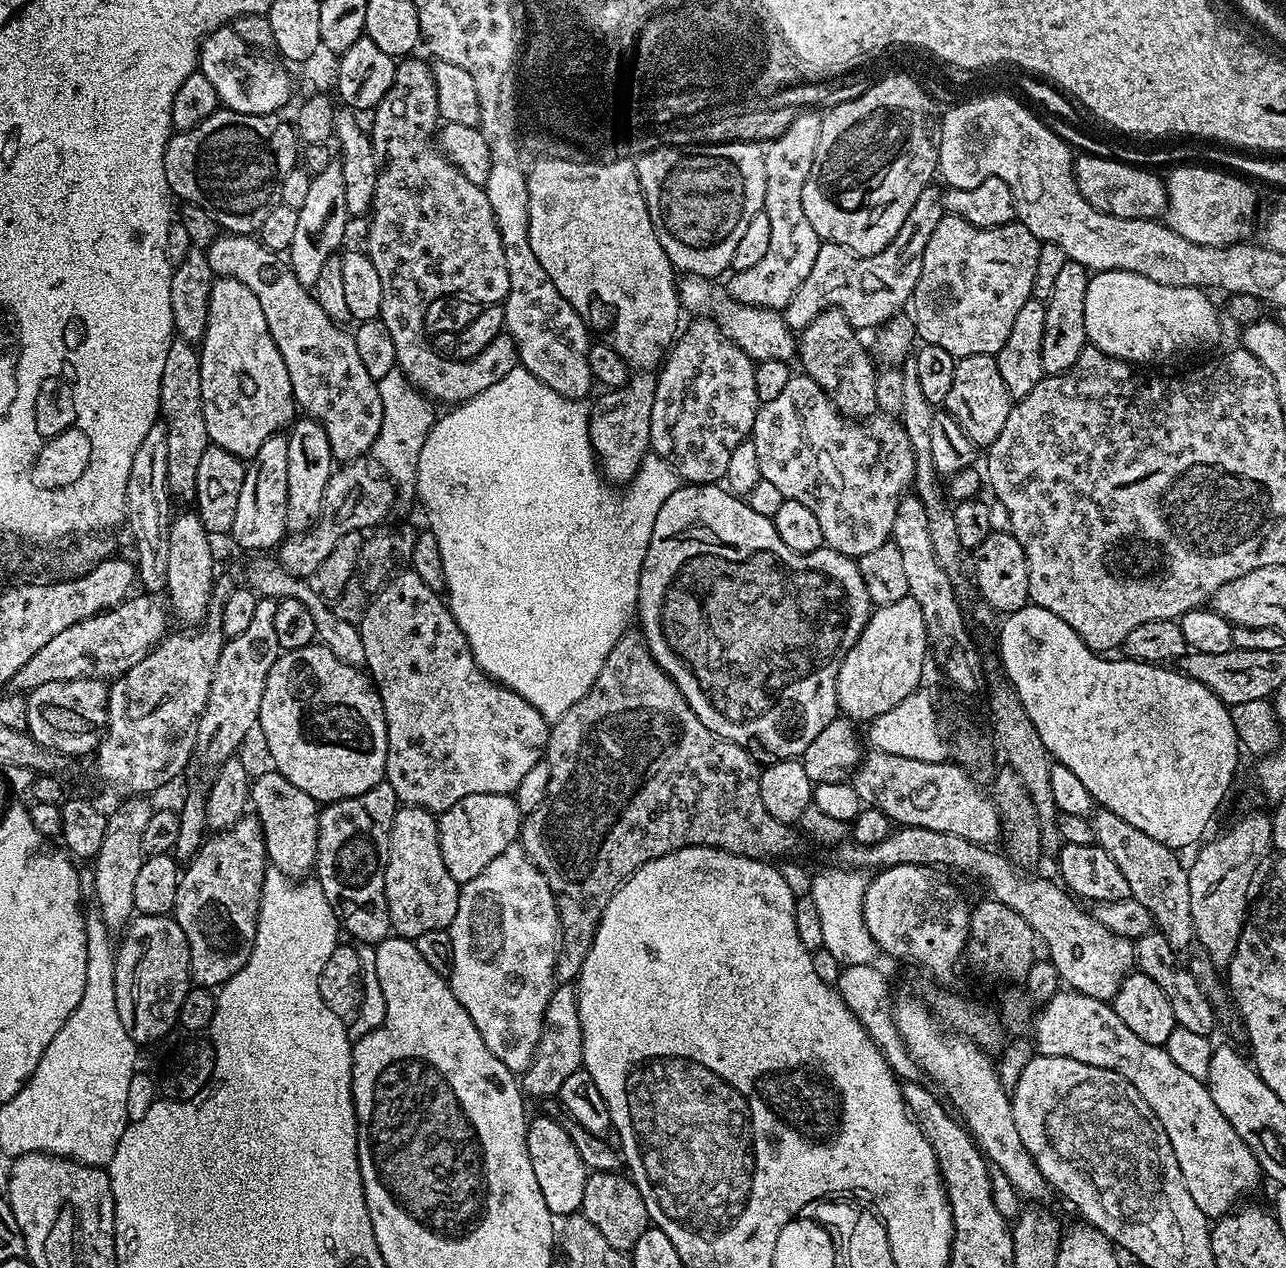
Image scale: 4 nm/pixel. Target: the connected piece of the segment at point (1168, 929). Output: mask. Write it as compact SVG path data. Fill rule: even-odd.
M1097 807L1091 813L1092 832L1095 843L1110 858L1114 858L1114 866L1122 870L1122 878L1126 878L1126 886L1130 886L1131 899L1142 902L1146 910L1150 910L1152 923L1159 932L1170 942L1170 946L1177 950L1193 947L1194 926L1190 918L1190 882L1187 867L1182 863L1175 851L1167 848L1162 842L1154 842L1150 834L1142 834L1138 826L1130 826L1118 814L1110 810Z

